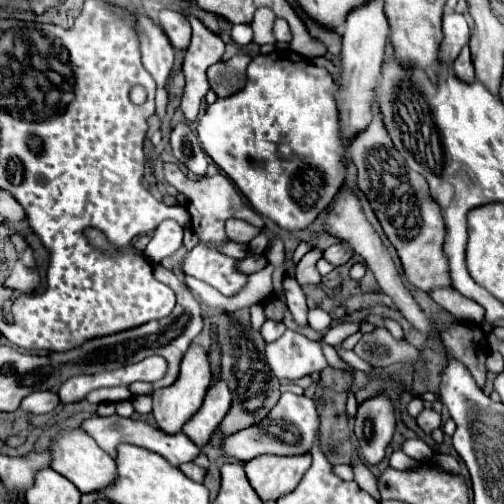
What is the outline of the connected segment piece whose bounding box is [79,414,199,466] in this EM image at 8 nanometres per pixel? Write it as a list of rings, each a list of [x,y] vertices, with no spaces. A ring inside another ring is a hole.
[[[117,414],[109,416],[109,418],[101,418],[101,416],[91,416],[87,420],[83,420],[83,424],[79,426],[83,432],[87,432],[89,436],[93,436],[93,440],[99,444],[99,448],[103,448],[109,456],[117,456],[117,446],[119,444],[133,444],[133,446],[143,446],[151,452],[161,454],[169,464],[179,466],[183,462],[193,460],[199,454],[199,448],[183,434],[165,434],[161,430],[151,428],[147,422],[139,422],[139,420],[131,420],[131,418],[121,418]]]

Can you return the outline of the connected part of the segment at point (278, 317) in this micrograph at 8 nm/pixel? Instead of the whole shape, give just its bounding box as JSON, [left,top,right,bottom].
[263,292,287,322]

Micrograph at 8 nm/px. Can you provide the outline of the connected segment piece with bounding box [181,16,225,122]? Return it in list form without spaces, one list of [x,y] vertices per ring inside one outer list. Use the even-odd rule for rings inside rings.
[[[189,16],[189,22],[193,26],[193,38],[183,60],[183,74],[185,74],[187,86],[185,86],[181,108],[183,108],[185,120],[193,122],[199,112],[199,104],[209,90],[205,70],[221,60],[225,52],[225,44],[217,34],[209,32],[197,18]]]

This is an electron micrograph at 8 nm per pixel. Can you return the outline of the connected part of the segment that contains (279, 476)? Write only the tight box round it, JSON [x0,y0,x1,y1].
[245,454,311,500]

